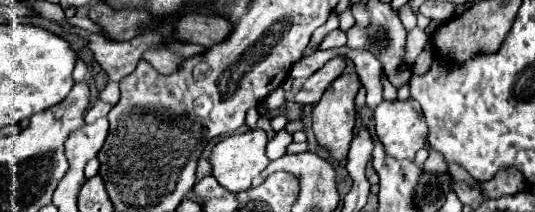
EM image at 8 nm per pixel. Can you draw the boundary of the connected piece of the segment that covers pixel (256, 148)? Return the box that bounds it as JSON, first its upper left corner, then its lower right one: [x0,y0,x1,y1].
[210,129,270,193]

